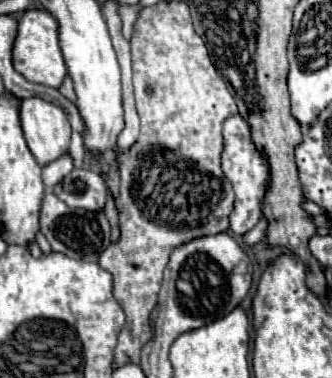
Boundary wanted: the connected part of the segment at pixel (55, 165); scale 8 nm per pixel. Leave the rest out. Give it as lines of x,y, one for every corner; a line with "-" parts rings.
69,153
61,155
59,159
51,161
49,165
43,167
43,183
47,187
53,187
55,183
59,183
67,173
71,173
73,169
73,157

